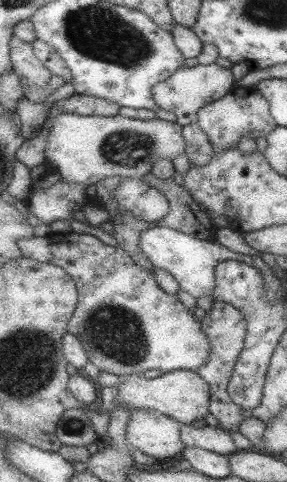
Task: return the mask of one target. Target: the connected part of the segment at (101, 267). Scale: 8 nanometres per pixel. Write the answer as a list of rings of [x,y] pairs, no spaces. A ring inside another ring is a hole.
[[[48,233],[45,236],[21,239],[18,242],[22,255],[40,263],[51,263],[64,268],[72,276],[78,290],[78,307],[68,323],[68,331],[74,333],[86,348],[90,363],[99,371],[118,376],[142,374],[148,369],[160,369],[161,373],[174,370],[194,370],[202,367],[210,355],[211,345],[196,320],[193,311],[179,301],[177,295],[164,291],[150,271],[138,265],[132,256],[120,246],[101,241],[91,234]]]

